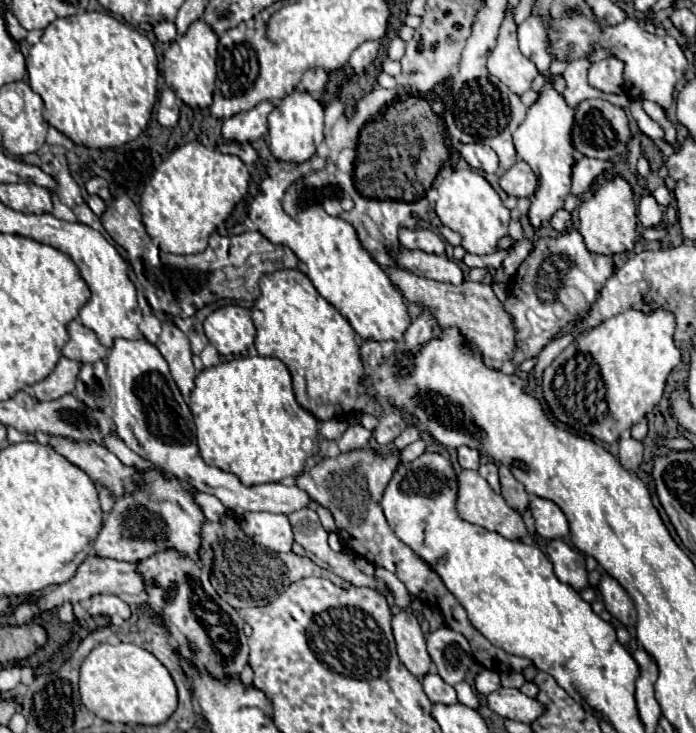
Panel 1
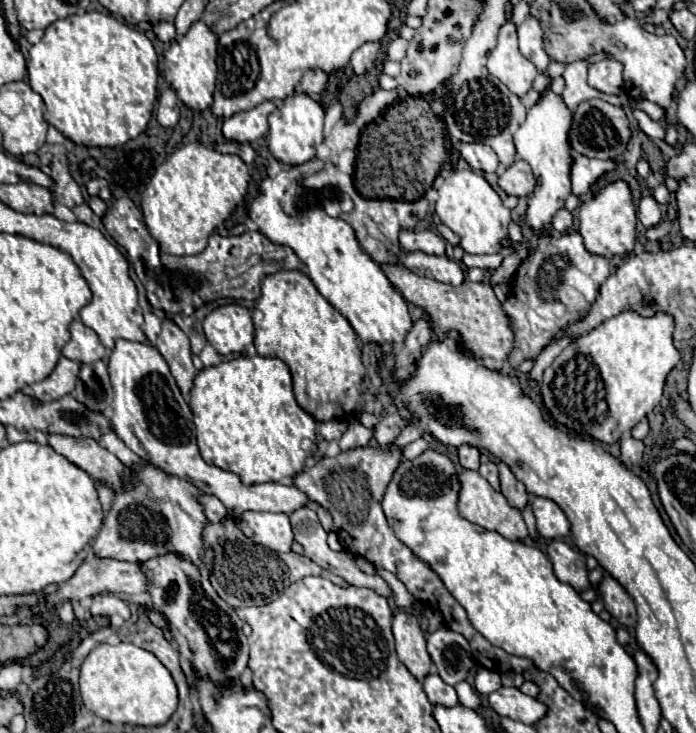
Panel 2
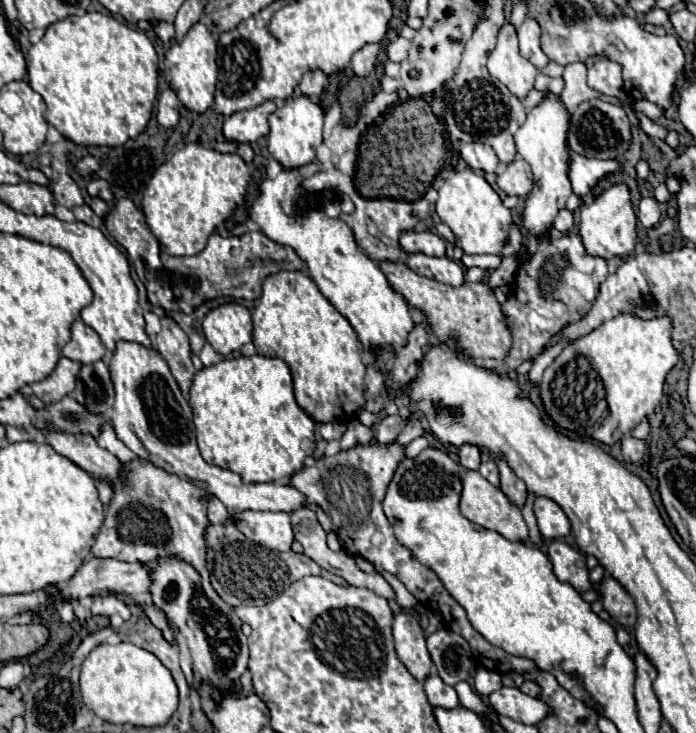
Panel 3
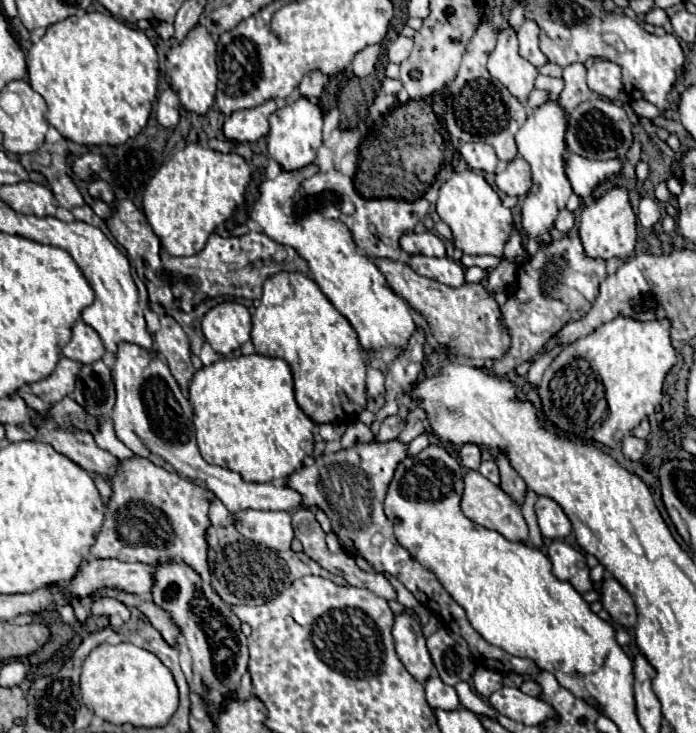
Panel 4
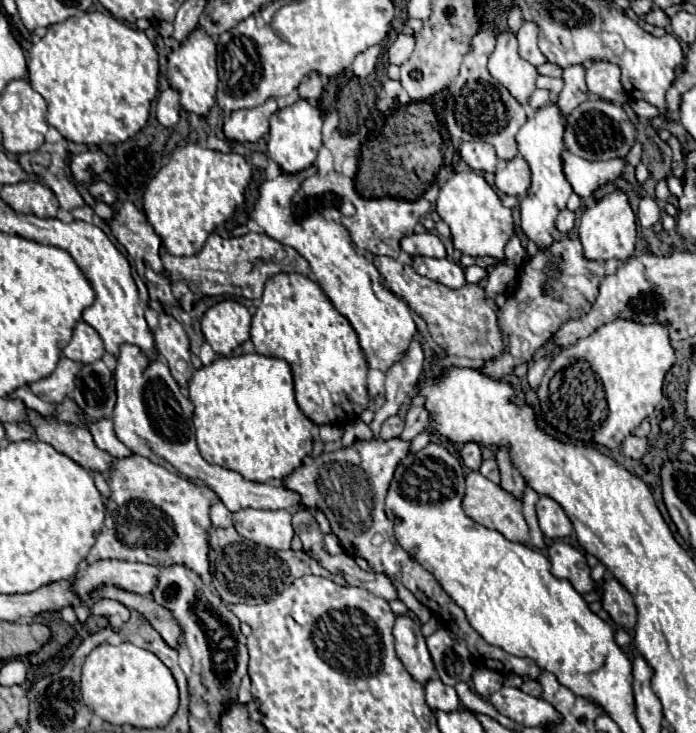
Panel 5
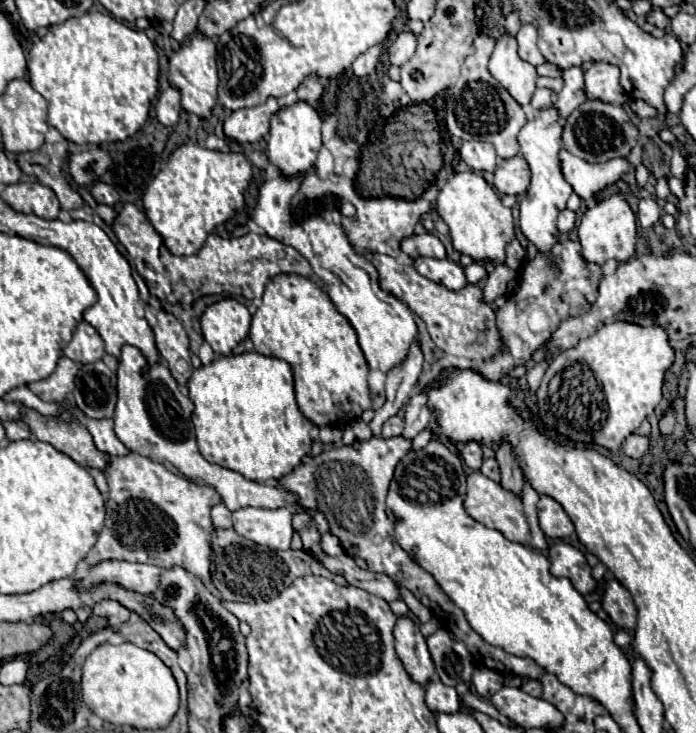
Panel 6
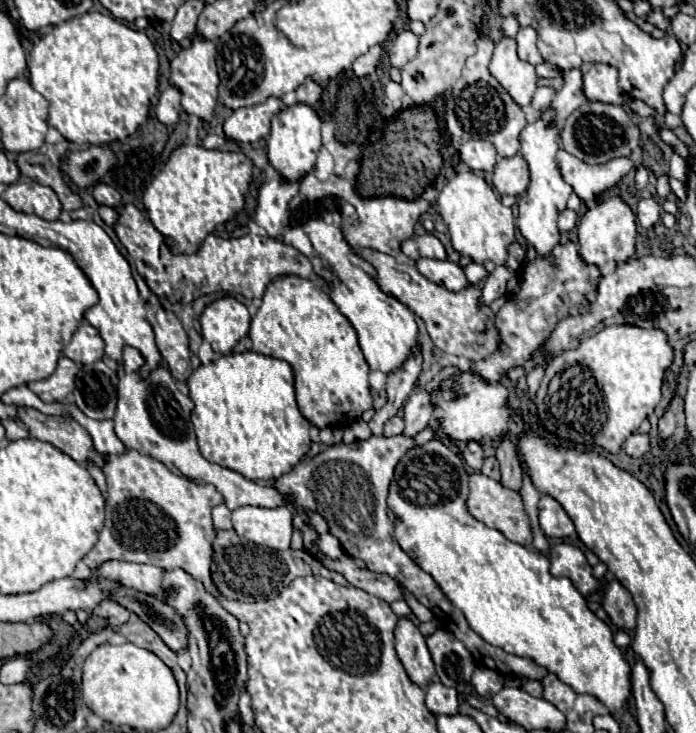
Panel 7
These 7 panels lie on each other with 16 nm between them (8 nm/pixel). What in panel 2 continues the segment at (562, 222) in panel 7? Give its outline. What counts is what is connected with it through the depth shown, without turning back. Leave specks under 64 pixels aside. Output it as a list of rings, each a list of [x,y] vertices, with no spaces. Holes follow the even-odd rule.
[[[560,210],[556,216],[554,216],[554,220],[552,220],[552,224],[554,224],[554,230],[558,230],[558,232],[568,232],[570,228],[572,228],[572,214],[568,212],[568,210]]]

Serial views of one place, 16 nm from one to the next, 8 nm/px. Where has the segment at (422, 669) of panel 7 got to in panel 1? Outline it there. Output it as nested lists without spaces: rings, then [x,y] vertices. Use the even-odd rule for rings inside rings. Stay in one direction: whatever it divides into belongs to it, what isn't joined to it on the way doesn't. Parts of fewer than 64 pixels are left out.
[[[396,610],[392,618],[392,630],[394,630],[400,662],[418,680],[422,680],[422,676],[426,676],[432,668],[432,660],[426,652],[426,640],[416,616],[408,610]]]

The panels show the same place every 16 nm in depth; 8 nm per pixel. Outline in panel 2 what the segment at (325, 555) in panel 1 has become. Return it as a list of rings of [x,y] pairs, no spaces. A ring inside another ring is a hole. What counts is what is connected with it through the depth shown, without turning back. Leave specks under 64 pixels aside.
[[[304,506],[304,508],[296,510],[296,512],[292,512],[292,514],[290,514],[290,522],[292,522],[292,530],[294,530],[294,534],[296,534],[296,542],[300,542],[300,544],[304,546],[304,554],[306,554],[310,560],[314,560],[318,566],[330,570],[330,572],[336,574],[336,576],[342,576],[342,578],[344,578],[348,584],[352,584],[352,586],[370,588],[370,590],[374,590],[376,594],[380,594],[380,596],[384,596],[384,598],[394,596],[392,590],[390,590],[390,586],[384,582],[384,578],[380,578],[378,574],[364,574],[364,572],[354,564],[354,556],[340,556],[340,554],[336,554],[336,552],[332,552],[332,550],[328,548],[328,544],[326,544],[326,532],[324,532],[324,528],[320,526],[318,516],[316,516],[314,510],[310,510],[308,506]]]

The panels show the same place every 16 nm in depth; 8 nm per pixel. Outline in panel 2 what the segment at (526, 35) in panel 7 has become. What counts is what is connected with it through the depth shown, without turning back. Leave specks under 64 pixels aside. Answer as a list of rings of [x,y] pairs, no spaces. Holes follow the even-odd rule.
[[[526,18],[522,26],[518,28],[518,40],[520,40],[520,52],[524,58],[528,58],[540,72],[550,64],[548,54],[542,46],[542,28],[536,18]]]

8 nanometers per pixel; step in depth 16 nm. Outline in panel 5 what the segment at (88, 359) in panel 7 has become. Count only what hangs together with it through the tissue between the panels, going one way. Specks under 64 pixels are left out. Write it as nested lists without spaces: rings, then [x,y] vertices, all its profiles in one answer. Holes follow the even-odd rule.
[[[80,320],[74,328],[70,344],[62,352],[70,360],[76,360],[80,364],[92,364],[100,360],[106,350],[104,350],[104,342],[98,336],[98,332],[90,324]]]

